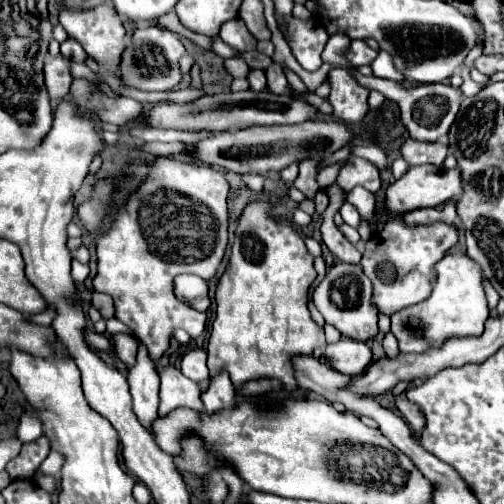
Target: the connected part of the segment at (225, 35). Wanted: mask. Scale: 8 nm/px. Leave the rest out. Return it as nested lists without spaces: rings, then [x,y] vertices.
[[[240,18],[226,22],[220,28],[220,38],[238,52],[248,52],[250,48],[256,46],[256,38],[250,34],[250,30],[246,28],[246,24]]]

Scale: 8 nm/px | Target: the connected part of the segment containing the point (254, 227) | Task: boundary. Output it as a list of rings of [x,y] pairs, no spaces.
[[[256,200],[244,208],[238,220],[232,254],[214,292],[216,318],[212,322],[212,334],[206,350],[208,368],[210,368],[210,376],[226,368],[230,372],[234,386],[240,386],[242,382],[256,378],[276,378],[288,390],[294,390],[296,380],[292,374],[290,358],[298,352],[312,354],[316,346],[326,346],[326,340],[324,340],[324,330],[314,324],[306,308],[306,292],[316,278],[316,270],[312,268],[312,256],[308,254],[302,236],[290,226],[278,224],[270,216],[270,210],[272,210],[270,200]]]

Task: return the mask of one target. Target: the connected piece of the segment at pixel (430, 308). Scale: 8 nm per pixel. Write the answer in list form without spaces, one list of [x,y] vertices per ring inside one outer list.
[[[454,252],[454,254],[446,254],[436,264],[434,270],[436,270],[436,278],[432,282],[430,296],[420,304],[414,304],[410,308],[404,308],[404,310],[392,314],[392,334],[396,336],[396,340],[400,344],[400,352],[424,352],[432,346],[442,344],[450,336],[482,334],[482,330],[484,330],[484,322],[488,318],[488,304],[486,304],[486,296],[482,290],[482,268],[478,266],[478,262],[474,262],[466,254]]]

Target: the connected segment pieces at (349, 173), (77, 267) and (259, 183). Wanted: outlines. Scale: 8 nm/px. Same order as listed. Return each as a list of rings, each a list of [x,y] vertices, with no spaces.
[[[350,156],[348,158],[348,162],[340,168],[336,182],[338,182],[338,186],[344,192],[350,192],[356,186],[364,186],[372,194],[380,190],[380,174],[378,174],[378,168],[372,162],[362,160],[358,156]]]
[[[72,260],[72,276],[74,276],[74,282],[76,284],[82,284],[88,278],[88,274],[90,274],[90,268],[88,266],[80,264],[78,260]]]
[[[245,173],[242,176],[245,184],[256,192],[261,192],[263,190],[263,185],[265,182],[265,177],[259,174]]]

